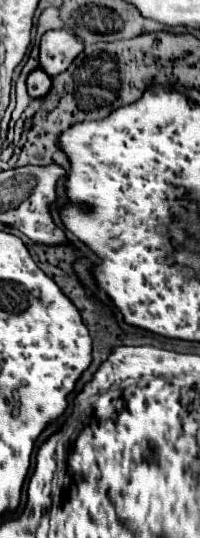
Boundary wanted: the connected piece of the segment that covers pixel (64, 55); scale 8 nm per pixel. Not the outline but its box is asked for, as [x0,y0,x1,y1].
[41,30,83,76]

